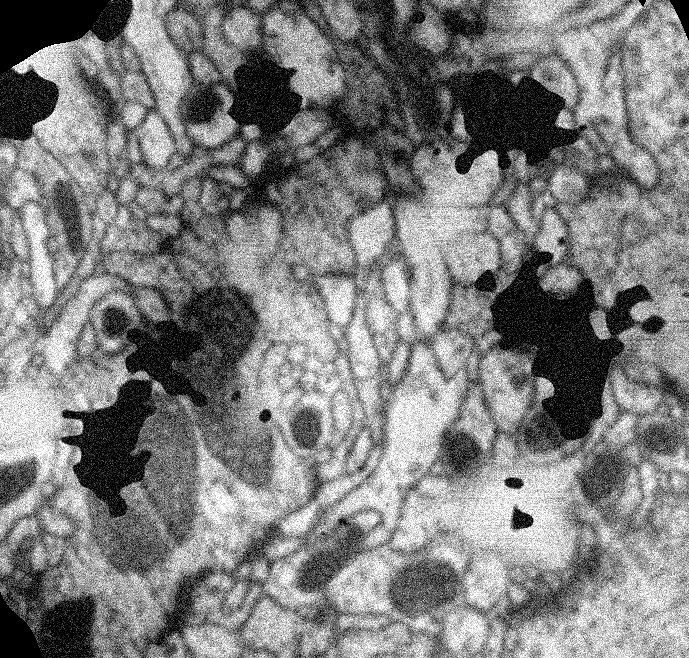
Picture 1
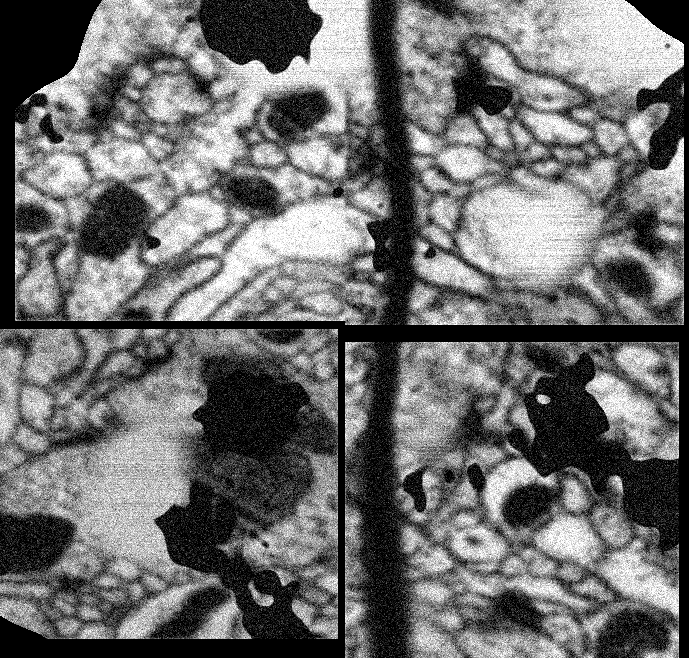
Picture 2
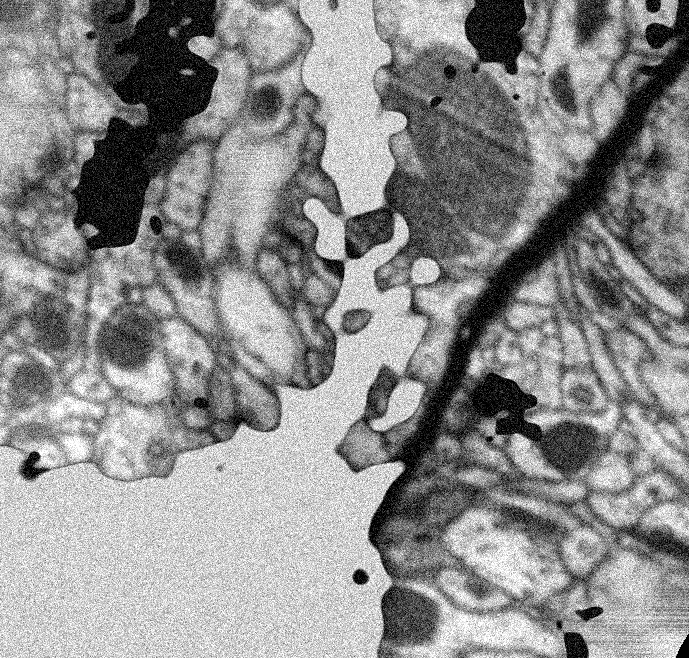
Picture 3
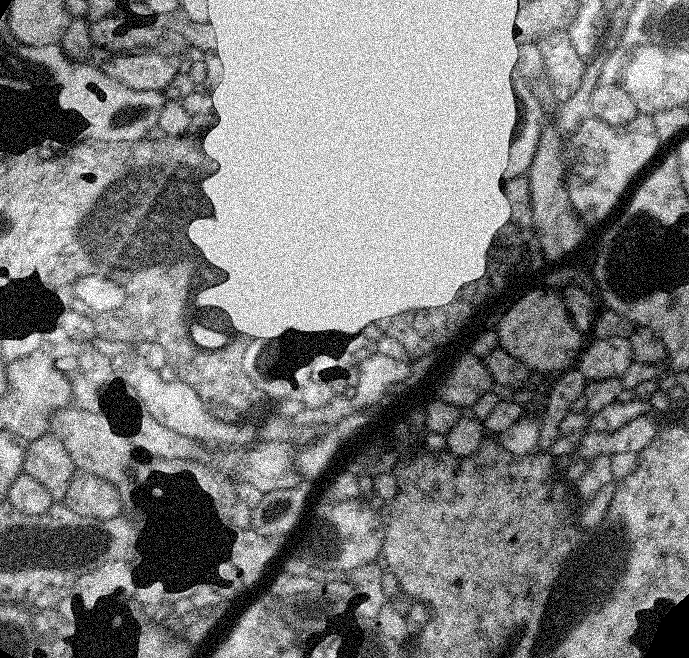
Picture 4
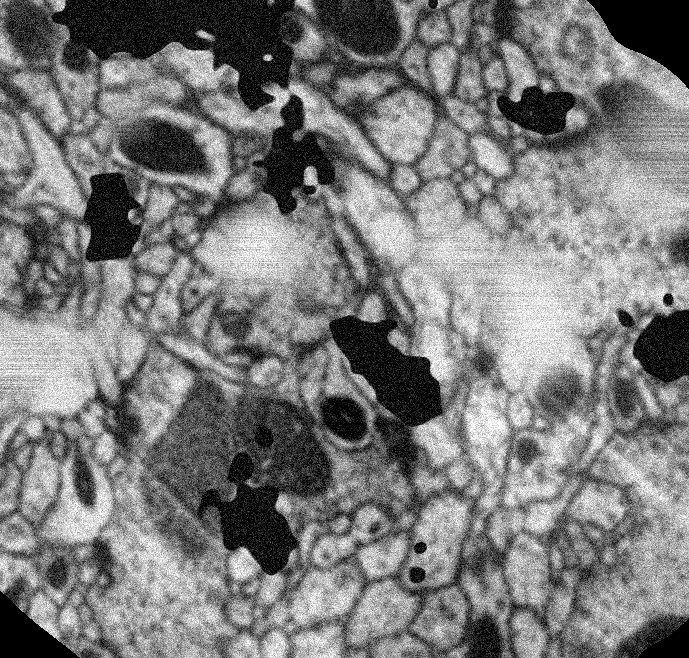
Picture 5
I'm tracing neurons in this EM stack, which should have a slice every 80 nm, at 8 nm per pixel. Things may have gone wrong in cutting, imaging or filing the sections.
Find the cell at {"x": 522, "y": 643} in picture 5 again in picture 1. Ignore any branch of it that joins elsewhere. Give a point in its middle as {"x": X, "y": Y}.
{"x": 464, "y": 632}

